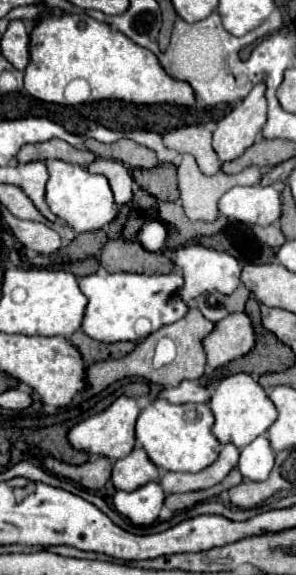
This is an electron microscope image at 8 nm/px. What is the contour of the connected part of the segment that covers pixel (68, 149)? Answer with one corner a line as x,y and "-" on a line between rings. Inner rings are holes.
47,140
41,144
27,144
25,148
19,150
17,160
23,162
33,162
33,160
63,160
79,166
87,166
95,160
93,152
83,152
79,148
73,148
65,140

